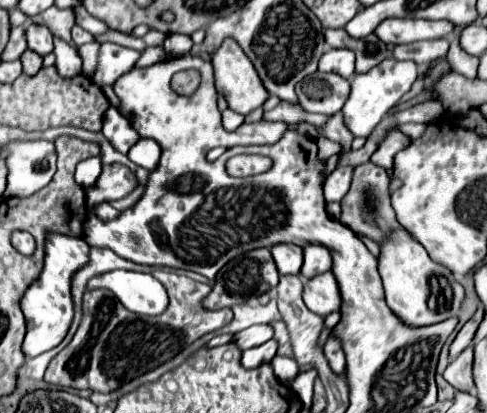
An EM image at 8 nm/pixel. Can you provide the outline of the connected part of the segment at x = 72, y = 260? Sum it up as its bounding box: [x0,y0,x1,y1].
[20,233,90,357]

